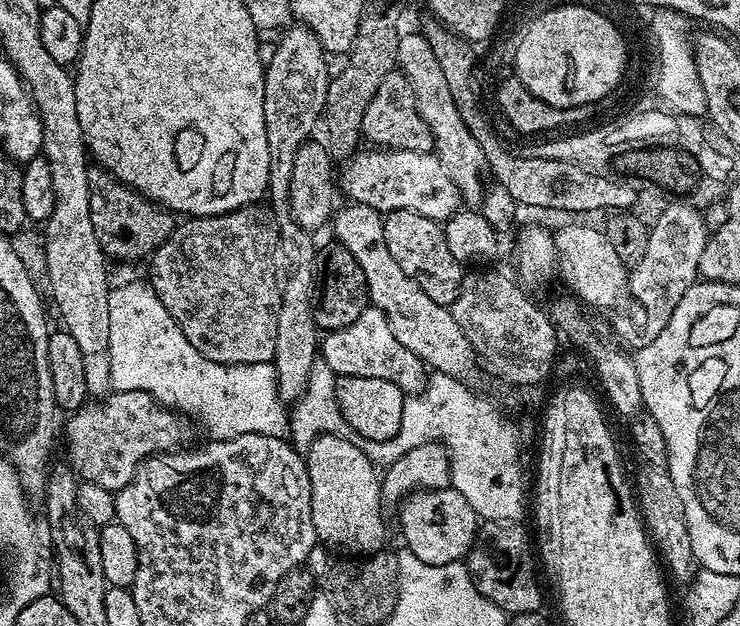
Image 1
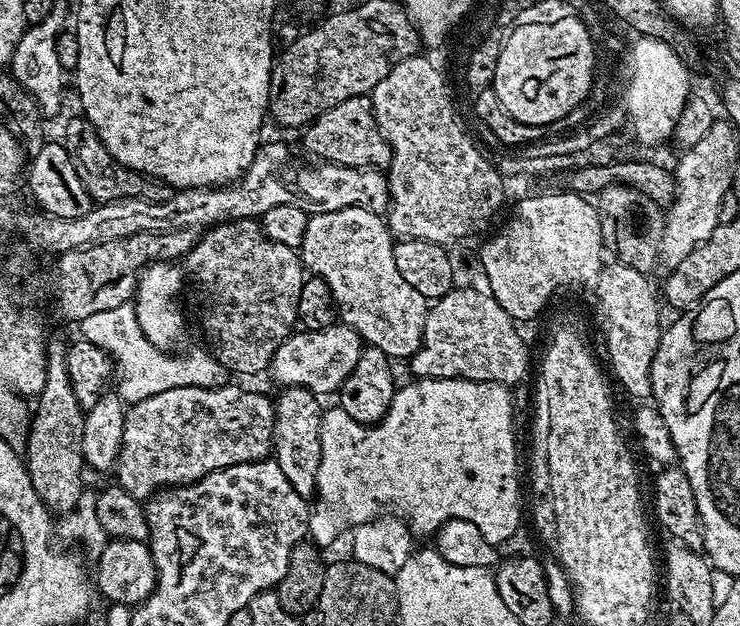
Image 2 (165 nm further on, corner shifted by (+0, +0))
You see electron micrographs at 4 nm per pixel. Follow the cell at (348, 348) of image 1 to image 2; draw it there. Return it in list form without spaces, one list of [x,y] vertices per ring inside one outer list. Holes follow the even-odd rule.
[[[339,322],[328,328],[320,328],[317,332],[296,330],[278,346],[270,365],[270,376],[280,386],[308,388],[317,397],[324,398],[327,392],[339,393],[340,387],[358,364],[358,358],[364,353],[365,347],[364,341],[354,329]]]

